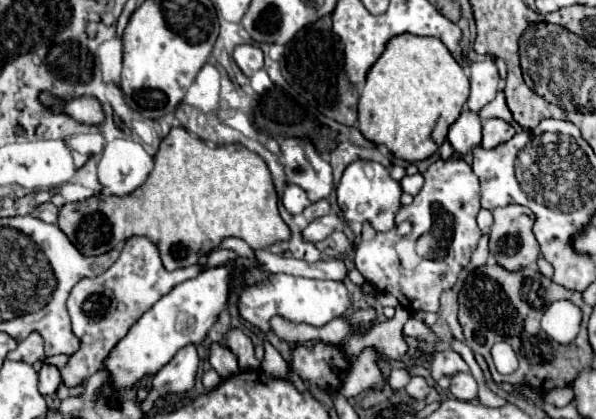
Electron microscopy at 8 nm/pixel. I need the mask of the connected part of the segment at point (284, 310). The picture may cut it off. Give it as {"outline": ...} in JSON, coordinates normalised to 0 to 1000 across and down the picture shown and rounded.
{"outline":[[[455,656],[455,666],[445,680],[421,680],[411,685],[401,704],[401,747],[411,766],[435,780],[438,790],[451,790],[451,761],[468,752],[482,766],[495,771],[515,771],[525,780],[542,780],[562,757],[572,757],[582,742],[586,728],[586,699],[572,671],[555,666],[515,666],[515,661],[495,661],[495,656]]]}

